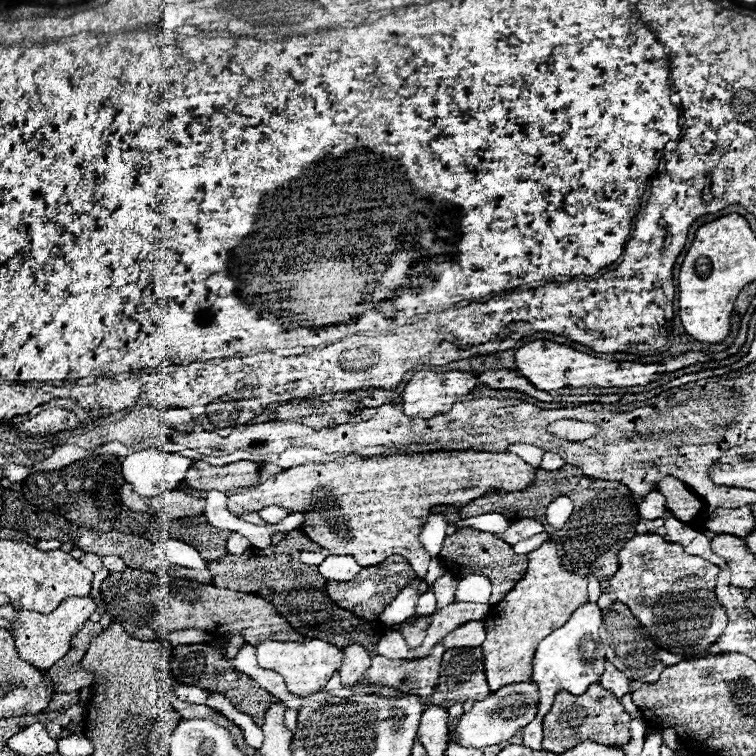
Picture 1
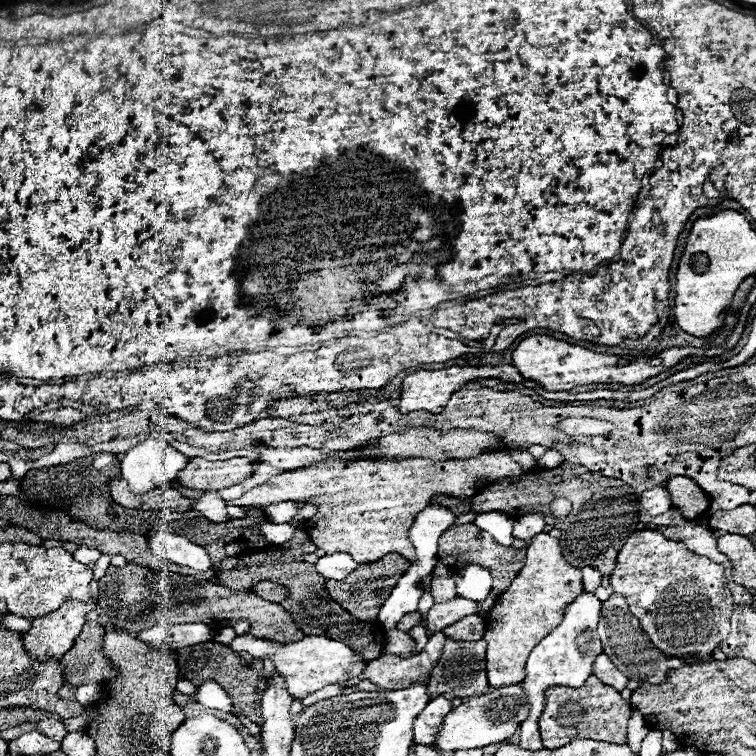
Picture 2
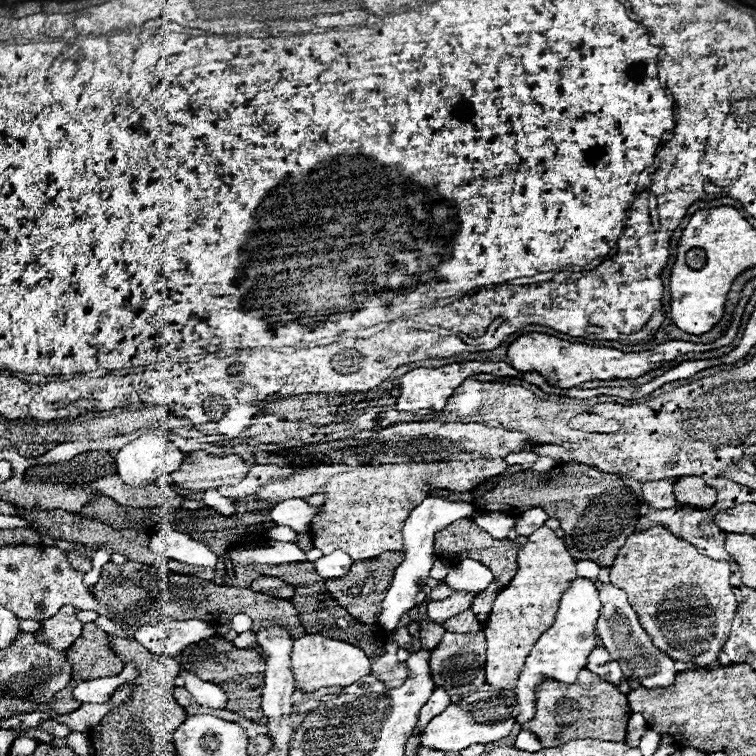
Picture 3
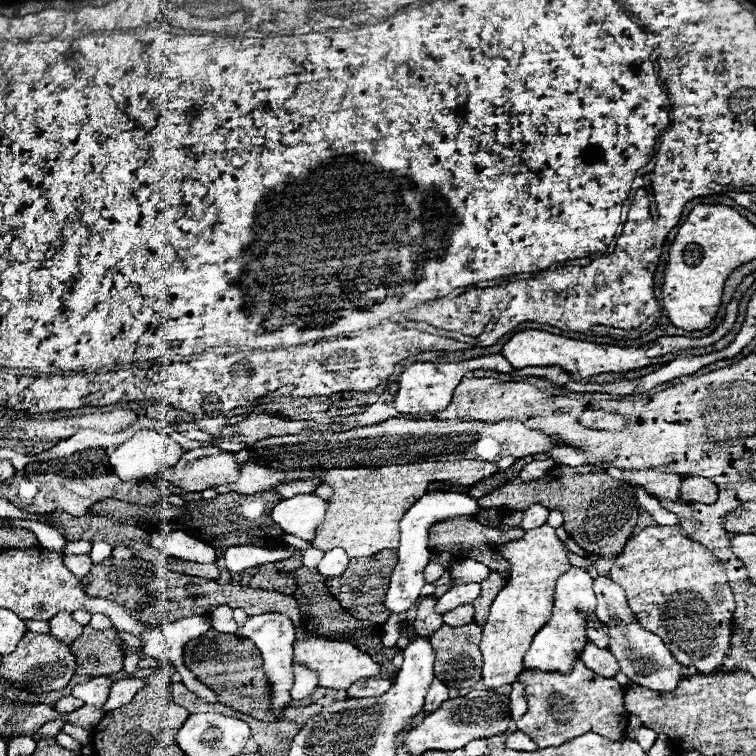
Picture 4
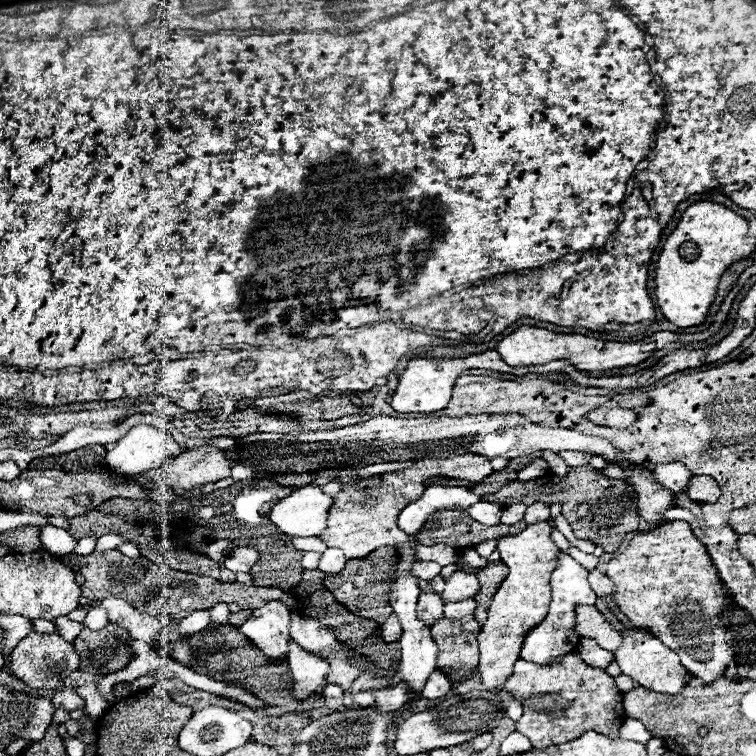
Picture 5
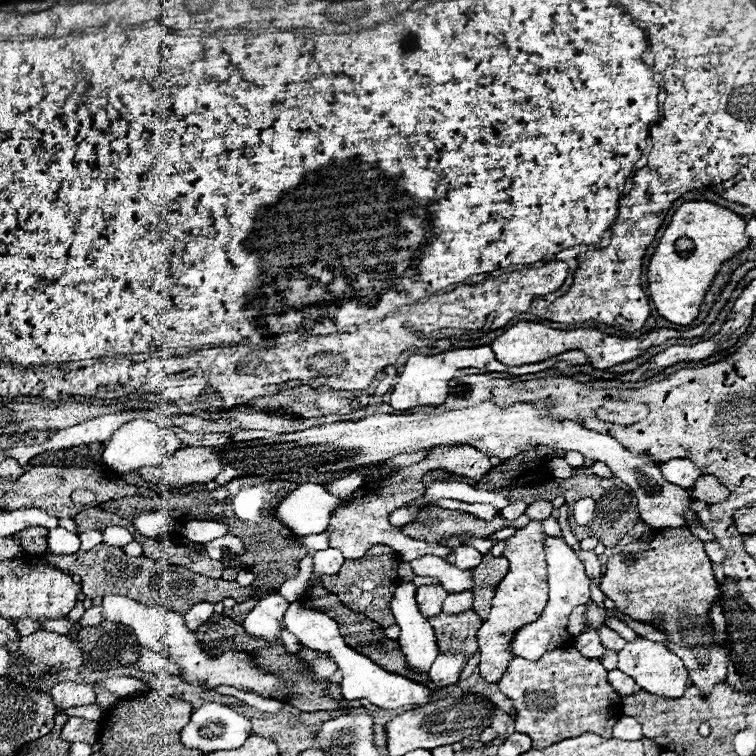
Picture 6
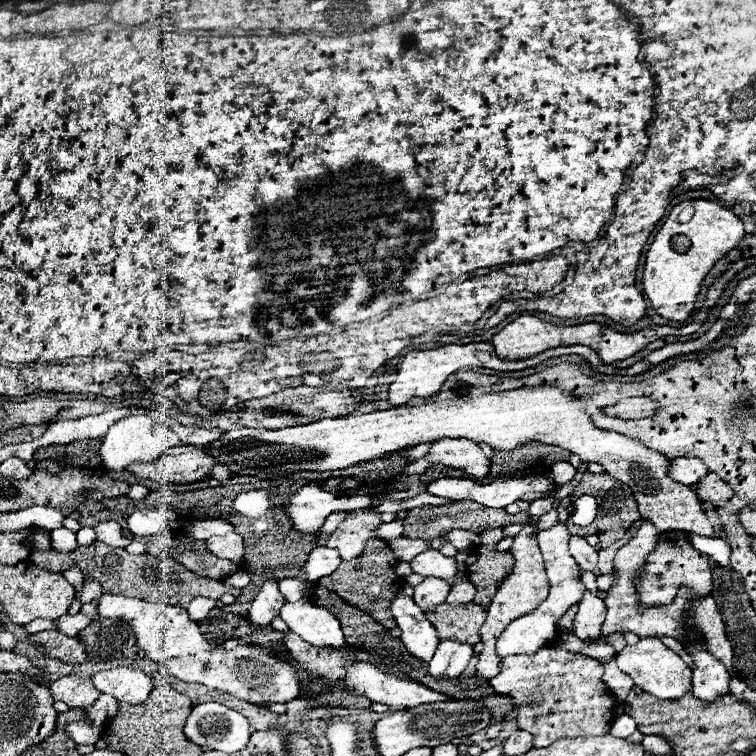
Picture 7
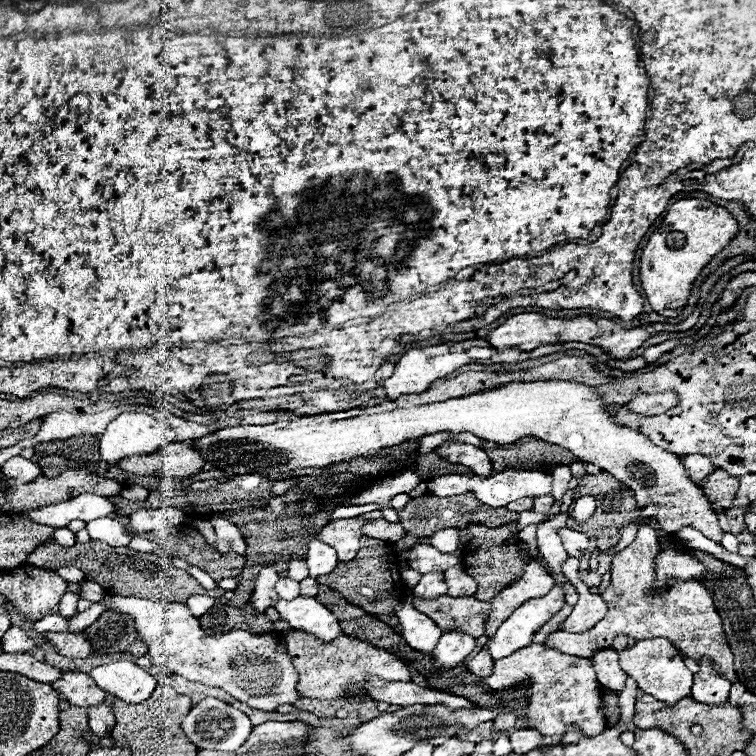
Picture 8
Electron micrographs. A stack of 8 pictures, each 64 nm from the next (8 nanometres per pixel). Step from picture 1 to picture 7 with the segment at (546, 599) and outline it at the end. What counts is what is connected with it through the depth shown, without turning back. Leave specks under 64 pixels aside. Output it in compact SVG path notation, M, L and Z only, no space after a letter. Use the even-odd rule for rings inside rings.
M528 524L520 534L514 536L514 544L512 544L510 552L512 552L512 556L514 556L514 560L516 560L514 570L512 570L512 574L502 582L500 590L498 590L496 596L492 598L492 602L490 602L490 606L488 606L486 622L482 624L482 630L480 630L484 650L482 650L480 656L478 656L476 672L478 672L478 676L482 676L484 680L496 676L496 670L498 670L498 664L500 664L500 658L496 656L496 638L502 634L504 626L508 626L508 622L512 622L512 620L518 618L520 614L528 614L530 606L538 606L538 604L548 596L548 590L550 590L550 582L548 582L548 576L546 576L546 570L544 570L544 560L542 560L540 548L536 546L536 538L534 538L534 524Z

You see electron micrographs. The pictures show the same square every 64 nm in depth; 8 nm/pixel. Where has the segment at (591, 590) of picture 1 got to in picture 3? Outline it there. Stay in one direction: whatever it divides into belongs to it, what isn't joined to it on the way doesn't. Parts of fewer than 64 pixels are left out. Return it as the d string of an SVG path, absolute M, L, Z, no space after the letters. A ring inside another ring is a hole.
M576 560L575 566L577 568L578 576L588 578L595 583L599 575L599 566L590 560Z

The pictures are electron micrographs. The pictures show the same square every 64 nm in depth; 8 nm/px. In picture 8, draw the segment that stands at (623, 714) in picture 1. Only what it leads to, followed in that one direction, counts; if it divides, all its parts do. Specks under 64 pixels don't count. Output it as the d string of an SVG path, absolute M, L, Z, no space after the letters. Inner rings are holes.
M530 644L526 648L512 652L502 660L496 660L492 674L480 678L478 684L484 684L494 690L502 690L526 680L530 680L536 692L528 696L530 704L524 708L524 720L528 728L540 730L540 734L544 736L544 744L548 746L558 744L568 724L580 726L588 736L600 734L600 730L604 730L606 718L602 712L600 682L588 658L560 654L558 650L548 650L542 644Z

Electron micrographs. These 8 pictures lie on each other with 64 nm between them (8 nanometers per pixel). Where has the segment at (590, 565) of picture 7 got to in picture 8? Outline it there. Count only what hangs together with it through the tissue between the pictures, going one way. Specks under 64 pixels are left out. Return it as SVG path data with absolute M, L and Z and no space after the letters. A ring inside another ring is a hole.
M560 528L558 536L562 538L562 544L564 544L564 548L570 556L580 558L582 552L588 548L588 538L582 532L576 532L576 530L570 530L570 528Z

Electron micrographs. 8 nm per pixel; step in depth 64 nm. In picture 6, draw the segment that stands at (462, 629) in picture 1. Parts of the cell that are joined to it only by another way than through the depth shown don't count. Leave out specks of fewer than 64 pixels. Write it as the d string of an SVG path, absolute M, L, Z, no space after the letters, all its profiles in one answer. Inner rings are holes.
M470 590L464 592L456 592L456 594L448 594L448 598L444 600L442 610L444 612L458 612L458 610L468 610L468 606L472 606L474 596Z

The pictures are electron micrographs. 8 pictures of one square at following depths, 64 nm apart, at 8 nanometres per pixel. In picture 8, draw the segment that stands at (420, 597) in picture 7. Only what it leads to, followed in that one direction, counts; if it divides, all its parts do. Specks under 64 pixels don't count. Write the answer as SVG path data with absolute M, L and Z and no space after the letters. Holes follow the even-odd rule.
M440 572L422 574L422 578L414 586L414 590L422 598L436 598L436 594L446 594L446 586L444 586L444 580L440 578Z

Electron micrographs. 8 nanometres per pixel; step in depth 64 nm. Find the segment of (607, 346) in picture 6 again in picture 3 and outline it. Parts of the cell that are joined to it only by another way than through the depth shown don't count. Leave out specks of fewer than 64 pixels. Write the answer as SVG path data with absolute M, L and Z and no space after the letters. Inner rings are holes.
M530 332L518 336L508 346L508 360L518 372L540 372L552 386L572 388L588 380L614 380L614 378L638 378L646 372L648 360L652 362L652 350L646 352L620 352L614 348L604 346L588 346L588 344L574 344L568 340L560 340L550 334Z

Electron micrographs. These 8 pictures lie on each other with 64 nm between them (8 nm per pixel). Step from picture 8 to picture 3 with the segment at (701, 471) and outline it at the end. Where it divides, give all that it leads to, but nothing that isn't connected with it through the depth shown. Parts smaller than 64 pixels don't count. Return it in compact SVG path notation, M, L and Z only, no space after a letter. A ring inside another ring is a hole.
M672 478L642 482L642 492L644 492L644 498L652 504L654 510L672 508L672 506L678 504L676 498L674 498L674 480Z

